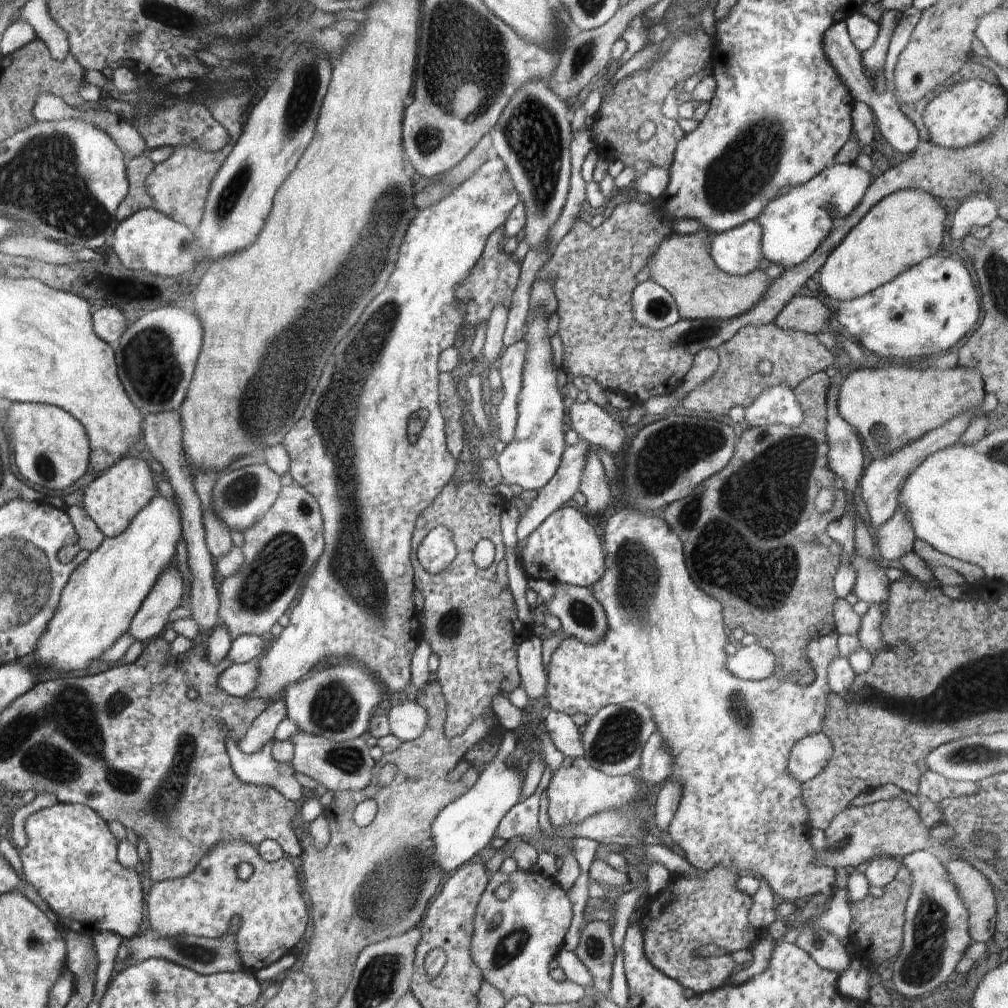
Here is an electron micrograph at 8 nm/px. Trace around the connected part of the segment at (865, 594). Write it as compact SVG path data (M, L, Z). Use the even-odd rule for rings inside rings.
M856 552L853 555L853 568L855 569L855 586L853 593L859 600L866 601L869 606L872 604L880 604L884 606L887 600L887 594L889 592L889 586L892 584L887 576L887 568L890 568L893 564L890 563L888 567L883 566L878 561L869 561L865 557L858 555Z

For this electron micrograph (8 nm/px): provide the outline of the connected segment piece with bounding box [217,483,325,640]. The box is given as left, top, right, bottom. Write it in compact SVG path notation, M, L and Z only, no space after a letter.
M293 483L290 486L284 486L274 504L270 506L268 513L264 514L259 522L242 531L242 534L244 544L240 549L244 553L244 564L238 572L228 578L224 577L222 584L219 584L220 588L217 592L219 624L227 629L232 640L243 635L255 635L269 640L272 627L290 608L304 580L309 579L317 566L317 561L323 554L325 533L321 509L314 496L311 496L302 486Z

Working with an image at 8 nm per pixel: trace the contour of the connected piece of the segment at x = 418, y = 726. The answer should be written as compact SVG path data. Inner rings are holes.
M404 699L389 711L387 717L391 734L400 742L419 738L428 725L426 710L415 701Z

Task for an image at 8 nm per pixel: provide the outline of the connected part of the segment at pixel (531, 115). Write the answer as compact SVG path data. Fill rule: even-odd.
M533 79L520 86L520 89L516 90L516 93L510 98L508 105L502 110L498 122L490 131L492 145L496 149L498 157L504 162L526 212L527 222L520 238L526 242L529 250L547 248L549 231L560 219L567 202L572 171L571 145L573 134L571 120L568 120L567 102L561 100L547 84L542 79Z

